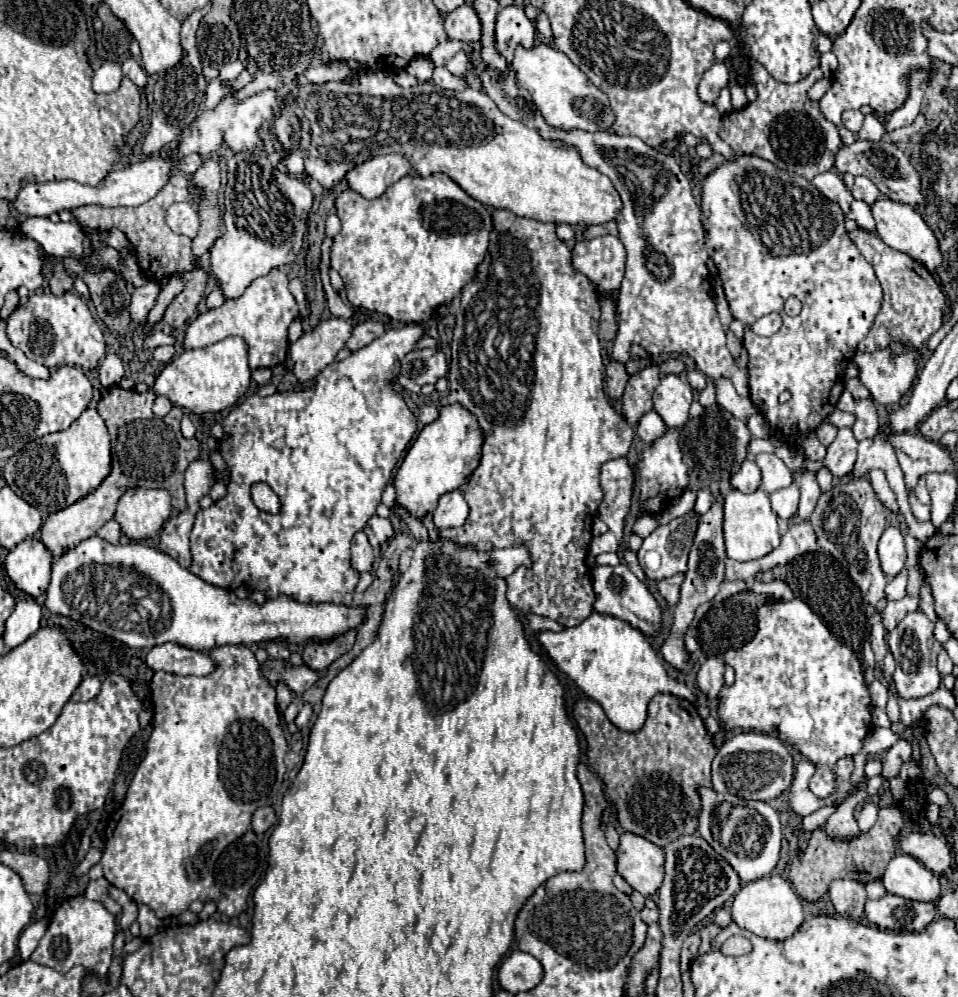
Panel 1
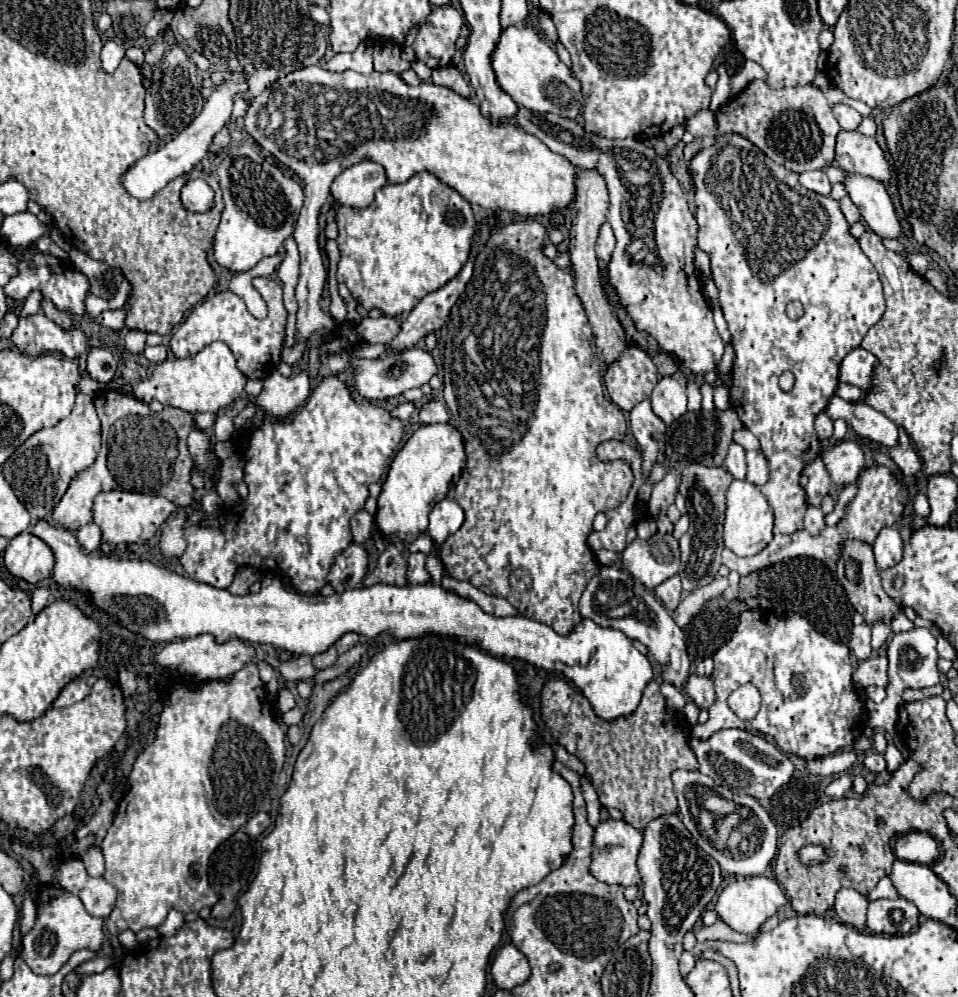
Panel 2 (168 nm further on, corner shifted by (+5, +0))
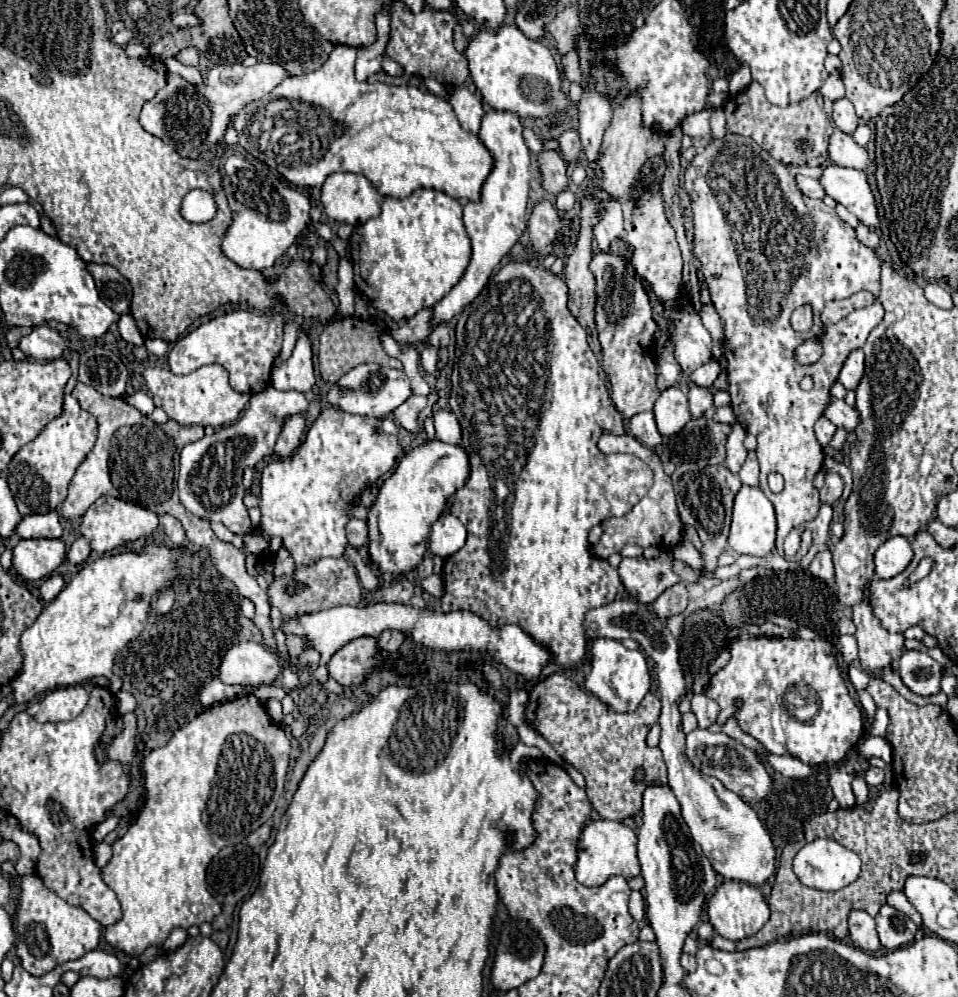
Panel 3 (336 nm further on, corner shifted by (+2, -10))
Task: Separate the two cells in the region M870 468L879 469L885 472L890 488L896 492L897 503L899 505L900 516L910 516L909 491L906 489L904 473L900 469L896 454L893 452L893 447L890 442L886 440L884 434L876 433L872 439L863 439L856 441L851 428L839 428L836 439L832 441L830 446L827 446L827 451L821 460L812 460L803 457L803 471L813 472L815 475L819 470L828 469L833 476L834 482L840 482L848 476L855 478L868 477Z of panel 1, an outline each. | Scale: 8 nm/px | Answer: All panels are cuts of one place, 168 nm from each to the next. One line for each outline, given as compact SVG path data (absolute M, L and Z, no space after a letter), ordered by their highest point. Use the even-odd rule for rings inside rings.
M839 428L836 439L827 446L827 451L821 460L803 457L803 471L813 472L828 469L834 482L840 482L851 475L857 458L858 441L851 428Z
M876 433L872 439L858 441L857 458L851 477L868 477L870 468L885 472L890 488L896 492L900 516L910 516L909 491L906 489L904 473L900 469L893 447L884 434Z

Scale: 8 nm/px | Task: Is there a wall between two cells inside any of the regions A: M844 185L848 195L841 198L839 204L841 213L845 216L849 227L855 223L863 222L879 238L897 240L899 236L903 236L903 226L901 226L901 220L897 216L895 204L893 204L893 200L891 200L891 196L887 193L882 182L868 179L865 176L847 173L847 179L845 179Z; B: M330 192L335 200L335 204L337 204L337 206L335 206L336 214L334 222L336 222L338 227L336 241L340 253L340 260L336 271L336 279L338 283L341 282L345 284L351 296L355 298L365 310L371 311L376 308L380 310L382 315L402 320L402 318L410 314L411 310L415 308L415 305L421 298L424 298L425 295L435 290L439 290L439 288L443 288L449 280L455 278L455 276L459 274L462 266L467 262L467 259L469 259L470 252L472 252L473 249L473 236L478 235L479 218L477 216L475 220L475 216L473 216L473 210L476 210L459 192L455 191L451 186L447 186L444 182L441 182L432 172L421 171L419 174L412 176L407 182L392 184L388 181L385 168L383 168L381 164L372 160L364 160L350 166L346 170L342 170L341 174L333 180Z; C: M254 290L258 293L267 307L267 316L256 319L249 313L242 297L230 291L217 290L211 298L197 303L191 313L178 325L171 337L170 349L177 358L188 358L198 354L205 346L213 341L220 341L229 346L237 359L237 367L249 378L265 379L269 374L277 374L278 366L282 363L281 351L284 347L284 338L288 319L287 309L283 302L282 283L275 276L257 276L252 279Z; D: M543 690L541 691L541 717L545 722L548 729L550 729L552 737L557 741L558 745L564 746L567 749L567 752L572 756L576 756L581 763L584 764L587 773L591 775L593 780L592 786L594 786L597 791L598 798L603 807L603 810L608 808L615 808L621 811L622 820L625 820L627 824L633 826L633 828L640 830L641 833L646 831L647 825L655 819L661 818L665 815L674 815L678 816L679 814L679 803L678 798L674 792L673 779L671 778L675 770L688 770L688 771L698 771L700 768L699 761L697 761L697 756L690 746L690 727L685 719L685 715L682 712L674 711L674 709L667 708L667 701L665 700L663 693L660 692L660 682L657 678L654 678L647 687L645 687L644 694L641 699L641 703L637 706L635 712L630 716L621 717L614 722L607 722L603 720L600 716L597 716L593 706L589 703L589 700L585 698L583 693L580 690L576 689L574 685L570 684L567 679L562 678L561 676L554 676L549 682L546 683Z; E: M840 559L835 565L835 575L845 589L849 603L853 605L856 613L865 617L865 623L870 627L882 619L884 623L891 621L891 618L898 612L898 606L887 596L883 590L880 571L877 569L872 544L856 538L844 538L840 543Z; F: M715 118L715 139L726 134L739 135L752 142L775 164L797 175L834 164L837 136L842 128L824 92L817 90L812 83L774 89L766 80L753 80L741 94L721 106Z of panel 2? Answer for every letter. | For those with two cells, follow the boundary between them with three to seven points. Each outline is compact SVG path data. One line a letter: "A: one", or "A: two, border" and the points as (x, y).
A: two, border (848, 194), (852, 203), (859, 210), (863, 221)
B: two, border (388, 181), (374, 194), (373, 200), (369, 205), (359, 208), (345, 204), (337, 205)
C: one
D: one
E: one
F: one

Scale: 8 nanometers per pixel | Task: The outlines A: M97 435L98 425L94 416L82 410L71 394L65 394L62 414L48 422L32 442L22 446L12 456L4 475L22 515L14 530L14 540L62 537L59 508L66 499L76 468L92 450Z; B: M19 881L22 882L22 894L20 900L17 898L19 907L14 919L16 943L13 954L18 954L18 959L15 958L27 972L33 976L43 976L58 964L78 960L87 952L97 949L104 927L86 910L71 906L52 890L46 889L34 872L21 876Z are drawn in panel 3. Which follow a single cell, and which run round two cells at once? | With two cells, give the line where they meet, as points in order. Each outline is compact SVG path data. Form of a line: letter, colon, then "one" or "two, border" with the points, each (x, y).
A: two, border (58, 509), (47, 510), (43, 513), (29, 513), (22, 517)
B: one

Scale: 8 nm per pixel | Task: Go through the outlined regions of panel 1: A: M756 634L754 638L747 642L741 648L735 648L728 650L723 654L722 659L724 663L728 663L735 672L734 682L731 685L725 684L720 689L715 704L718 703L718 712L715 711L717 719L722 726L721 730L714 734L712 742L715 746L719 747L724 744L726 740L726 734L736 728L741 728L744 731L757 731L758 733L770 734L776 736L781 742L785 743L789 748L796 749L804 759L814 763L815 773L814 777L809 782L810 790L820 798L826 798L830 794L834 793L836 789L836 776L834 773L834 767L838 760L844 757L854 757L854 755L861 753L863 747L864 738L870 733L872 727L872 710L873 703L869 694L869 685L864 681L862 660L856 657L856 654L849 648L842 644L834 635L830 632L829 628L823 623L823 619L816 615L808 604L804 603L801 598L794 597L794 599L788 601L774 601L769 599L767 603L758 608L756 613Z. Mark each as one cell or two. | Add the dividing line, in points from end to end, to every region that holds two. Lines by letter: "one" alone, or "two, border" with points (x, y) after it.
A: one

